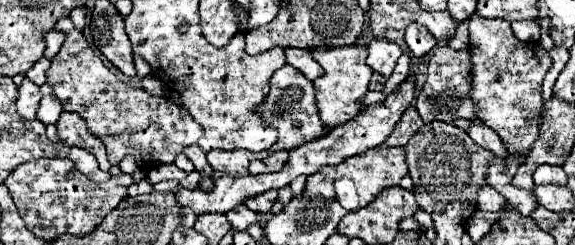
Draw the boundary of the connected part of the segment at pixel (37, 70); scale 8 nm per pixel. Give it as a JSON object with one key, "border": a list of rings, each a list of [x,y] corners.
{"border":[[[41,58],[41,60],[39,60],[39,62],[37,62],[37,64],[35,64],[27,74],[25,74],[25,76],[27,76],[27,78],[33,78],[33,82],[35,82],[37,86],[41,86],[41,84],[45,82],[45,74],[47,74],[45,70],[47,70],[49,64],[51,64],[51,60]]]}

